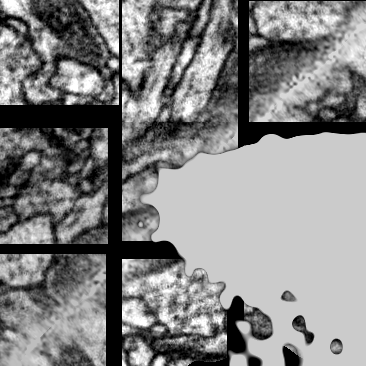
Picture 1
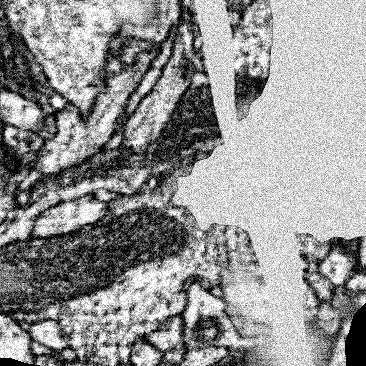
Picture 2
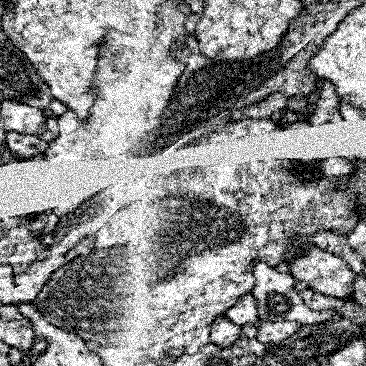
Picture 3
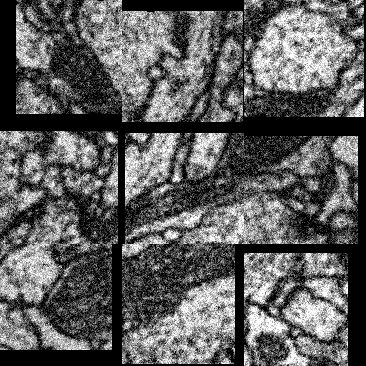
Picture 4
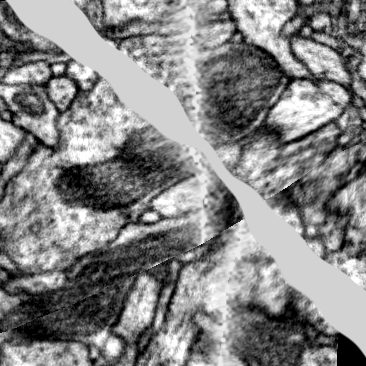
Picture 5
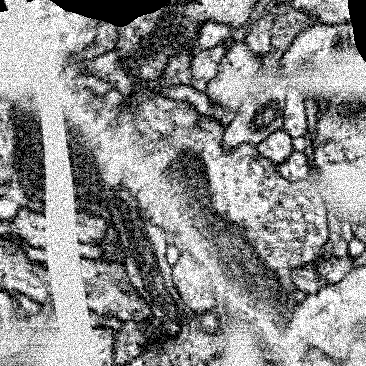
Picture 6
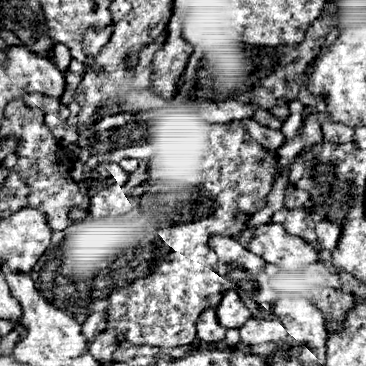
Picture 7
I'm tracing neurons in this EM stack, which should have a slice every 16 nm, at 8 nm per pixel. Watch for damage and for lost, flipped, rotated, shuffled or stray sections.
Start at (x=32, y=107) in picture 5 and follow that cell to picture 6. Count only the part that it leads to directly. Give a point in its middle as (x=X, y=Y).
(x=271, y=104)

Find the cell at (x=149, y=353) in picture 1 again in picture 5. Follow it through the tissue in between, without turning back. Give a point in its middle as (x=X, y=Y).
(x=209, y=4)

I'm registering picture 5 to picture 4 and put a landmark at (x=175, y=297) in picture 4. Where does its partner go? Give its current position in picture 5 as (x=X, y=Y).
(x=128, y=148)

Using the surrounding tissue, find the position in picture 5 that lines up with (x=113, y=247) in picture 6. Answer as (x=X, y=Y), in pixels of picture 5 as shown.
(x=166, y=271)

